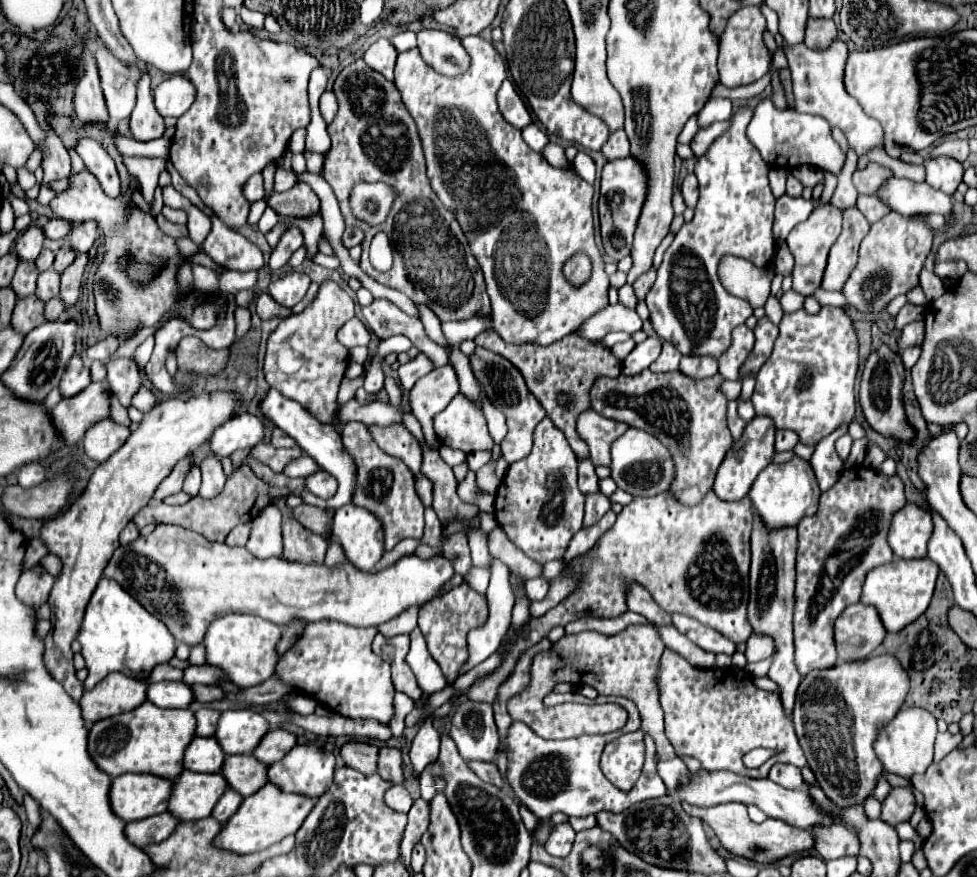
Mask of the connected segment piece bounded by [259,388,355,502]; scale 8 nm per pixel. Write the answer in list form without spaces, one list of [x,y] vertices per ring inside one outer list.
[[[269,388],[267,396],[263,398],[263,402],[259,404],[261,414],[271,420],[277,428],[281,428],[283,432],[287,432],[303,450],[307,456],[315,458],[315,462],[327,470],[329,474],[333,474],[339,480],[339,490],[335,496],[341,494],[341,498],[345,502],[351,502],[351,486],[355,486],[355,464],[351,462],[351,456],[343,450],[343,442],[341,436],[335,432],[335,428],[331,424],[323,424],[319,420],[315,420],[299,402],[285,398],[279,390]]]

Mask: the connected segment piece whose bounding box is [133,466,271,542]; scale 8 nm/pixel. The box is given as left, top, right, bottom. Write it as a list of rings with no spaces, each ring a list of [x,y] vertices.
[[[239,466],[233,470],[233,474],[227,478],[227,484],[223,488],[223,492],[213,498],[213,500],[203,500],[199,496],[195,496],[191,502],[187,502],[185,506],[167,506],[167,504],[149,504],[145,506],[135,518],[135,526],[141,530],[143,526],[155,522],[155,524],[177,524],[189,530],[195,530],[199,534],[203,534],[207,540],[211,542],[223,542],[223,538],[239,524],[239,510],[255,510],[255,506],[261,510],[267,504],[271,504],[269,498],[269,486],[259,480],[253,470],[249,466]]]

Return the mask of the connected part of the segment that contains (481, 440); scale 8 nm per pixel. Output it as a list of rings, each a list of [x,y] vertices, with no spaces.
[[[457,394],[451,406],[435,416],[435,434],[443,444],[459,448],[465,454],[493,448],[483,412],[475,410],[471,400],[463,398],[463,394]]]

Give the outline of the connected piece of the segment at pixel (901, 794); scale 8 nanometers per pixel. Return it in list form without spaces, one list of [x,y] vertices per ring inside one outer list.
[[[893,788],[891,794],[883,802],[881,818],[883,822],[897,826],[901,822],[909,822],[915,812],[915,796],[907,788]]]

